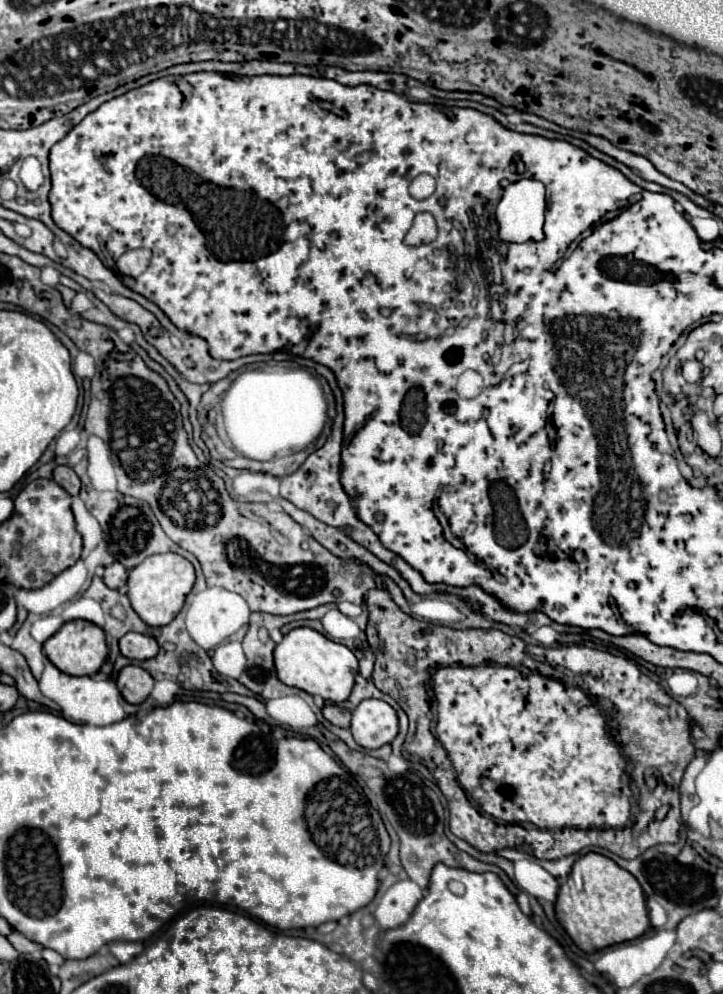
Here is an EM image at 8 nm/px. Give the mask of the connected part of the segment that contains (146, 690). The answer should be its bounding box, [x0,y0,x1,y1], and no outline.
[116,665,154,705]

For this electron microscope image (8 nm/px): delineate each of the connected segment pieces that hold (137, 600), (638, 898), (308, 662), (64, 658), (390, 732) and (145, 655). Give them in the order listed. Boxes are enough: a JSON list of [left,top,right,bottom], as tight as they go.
[[128,553,194,627],[554,853,650,953],[274,627,358,703],[44,621,108,675],[350,699,398,749],[120,633,158,661]]

